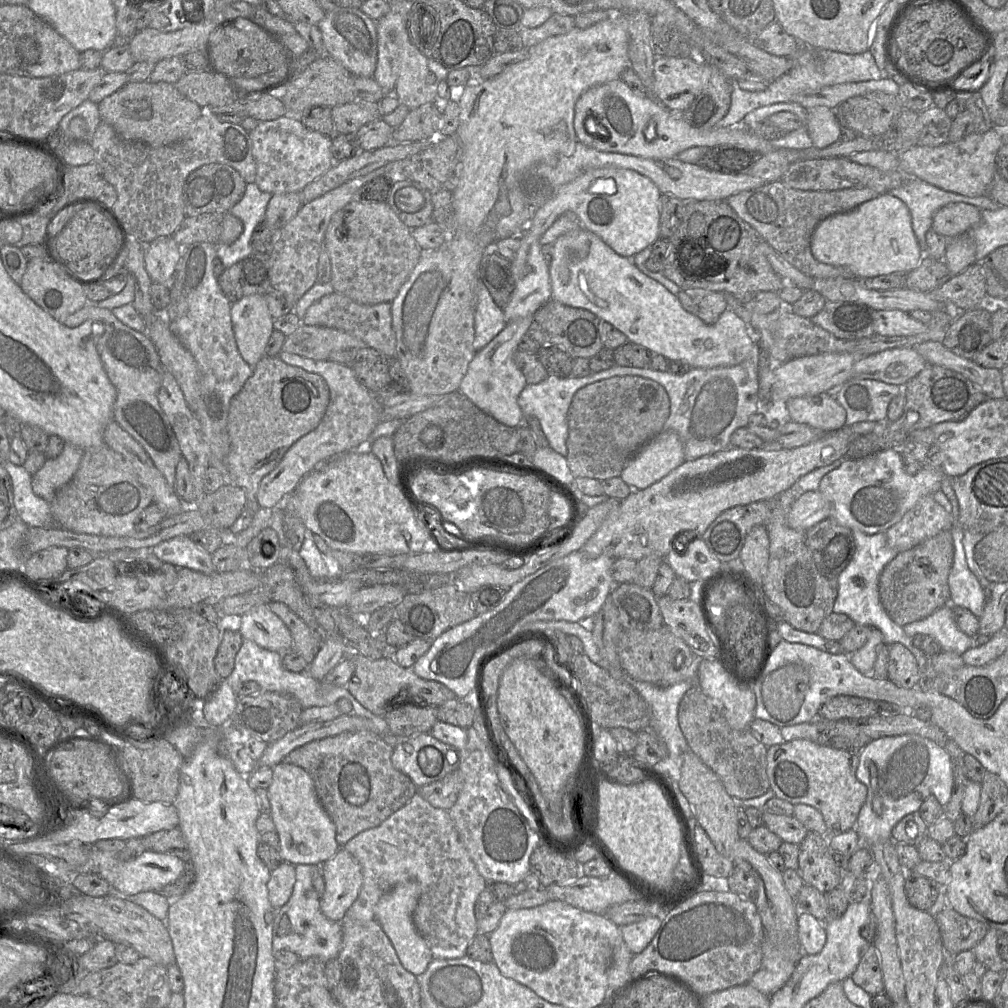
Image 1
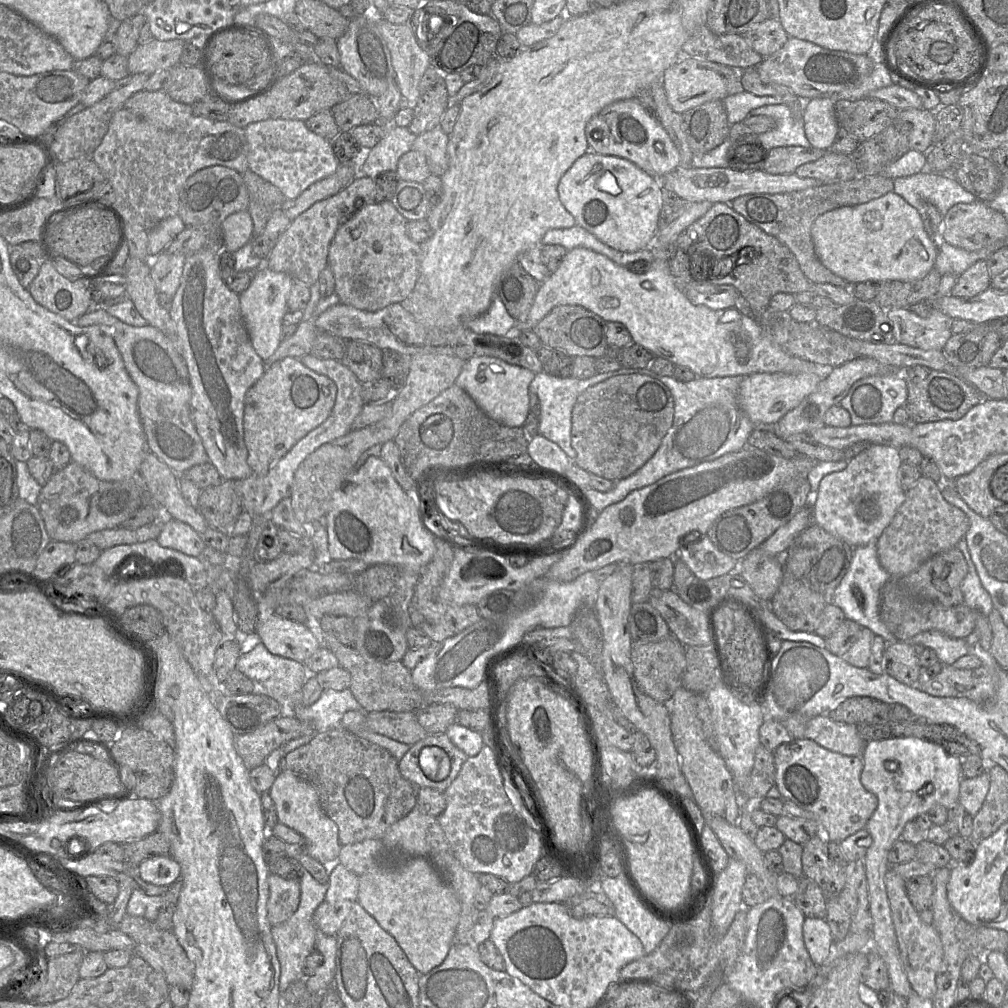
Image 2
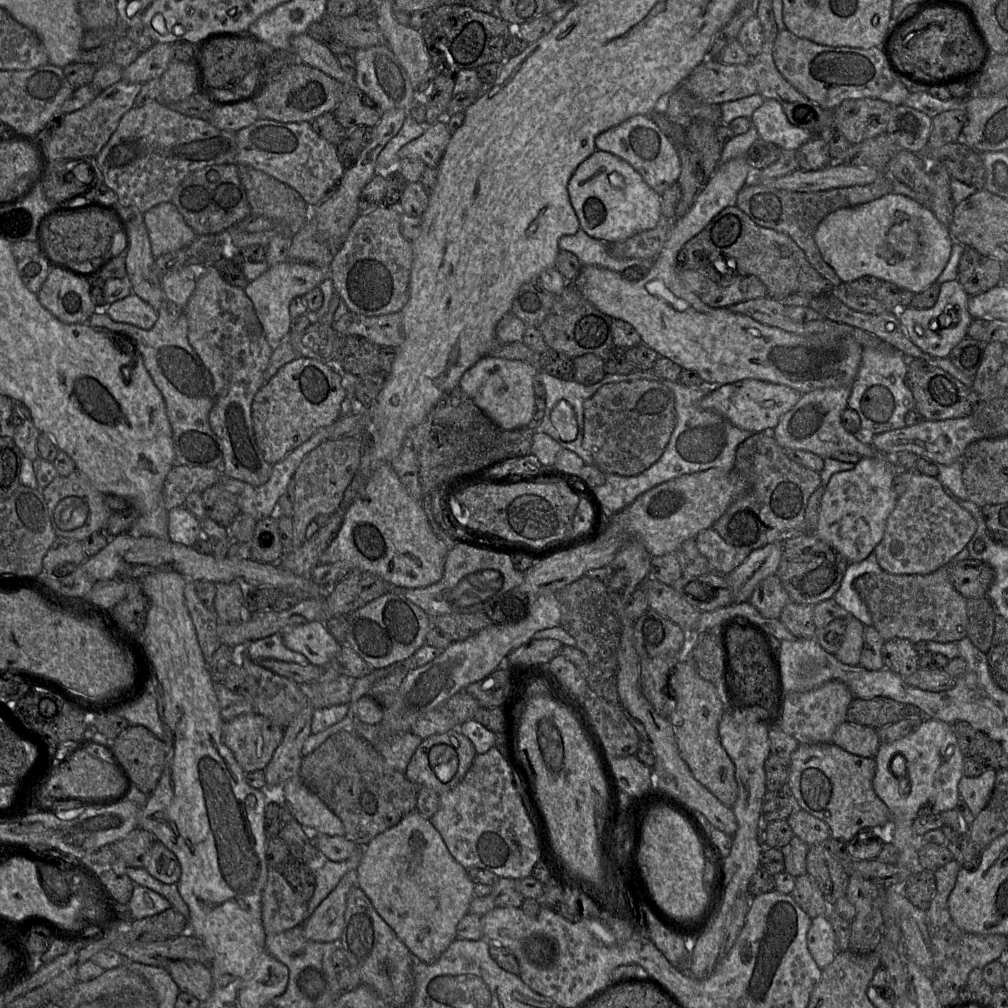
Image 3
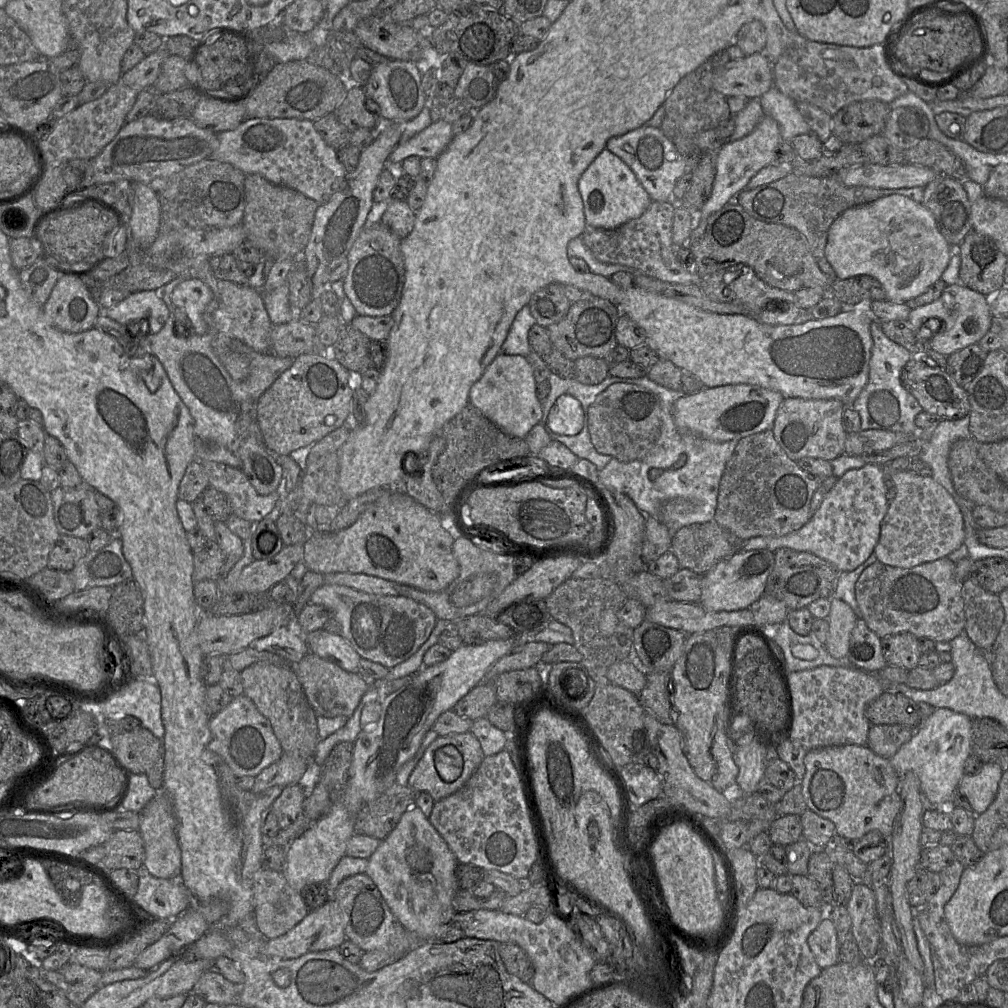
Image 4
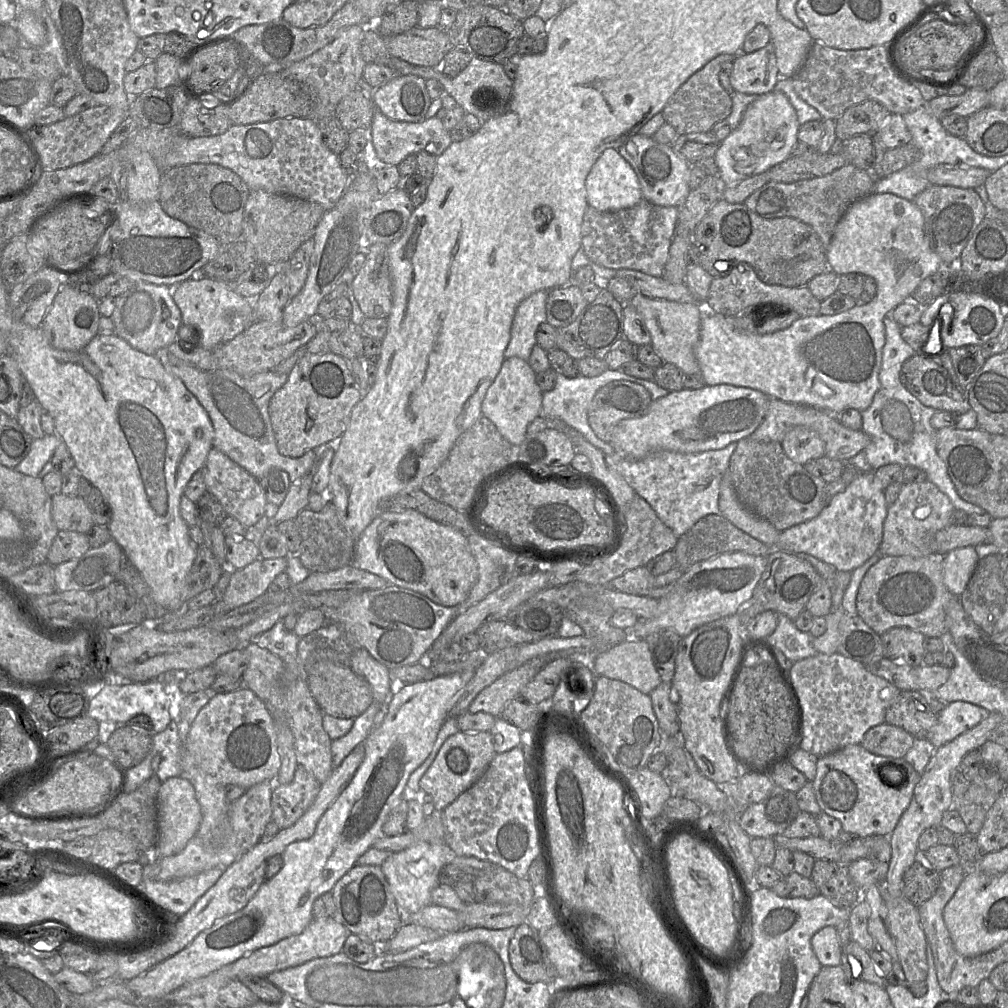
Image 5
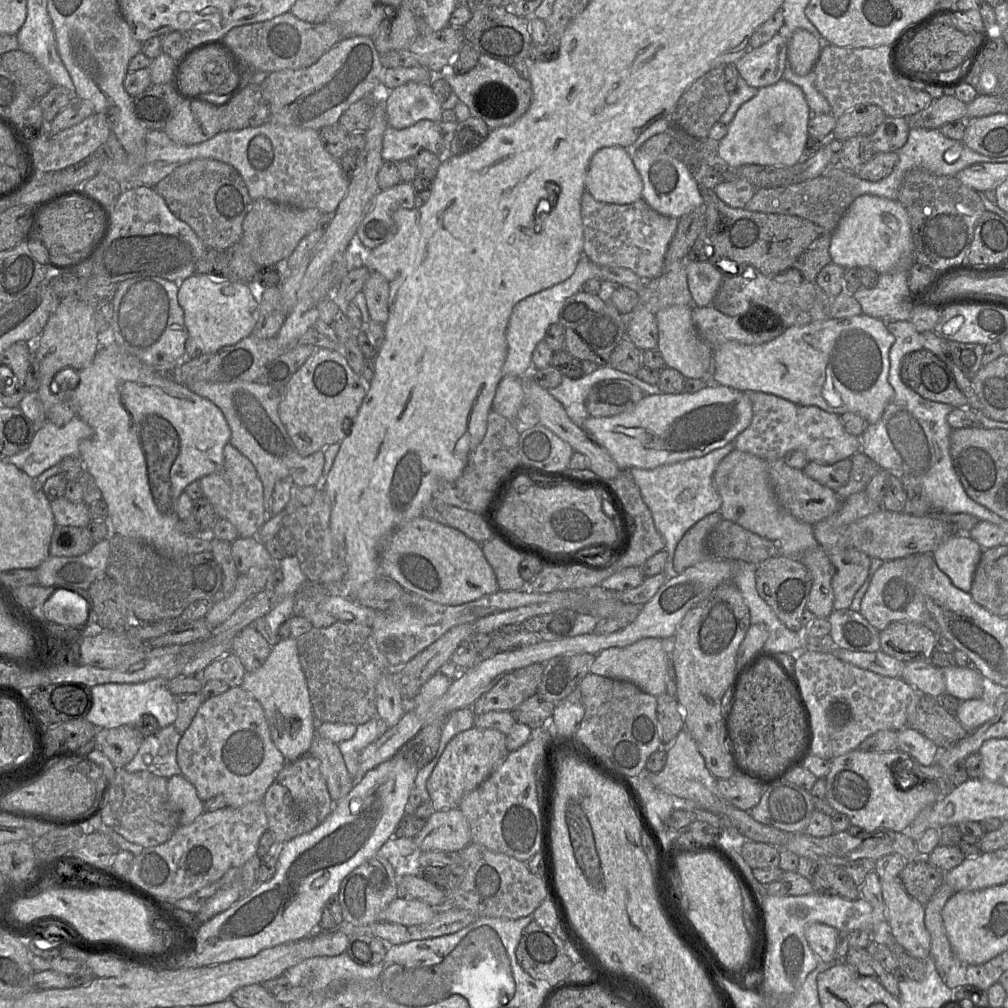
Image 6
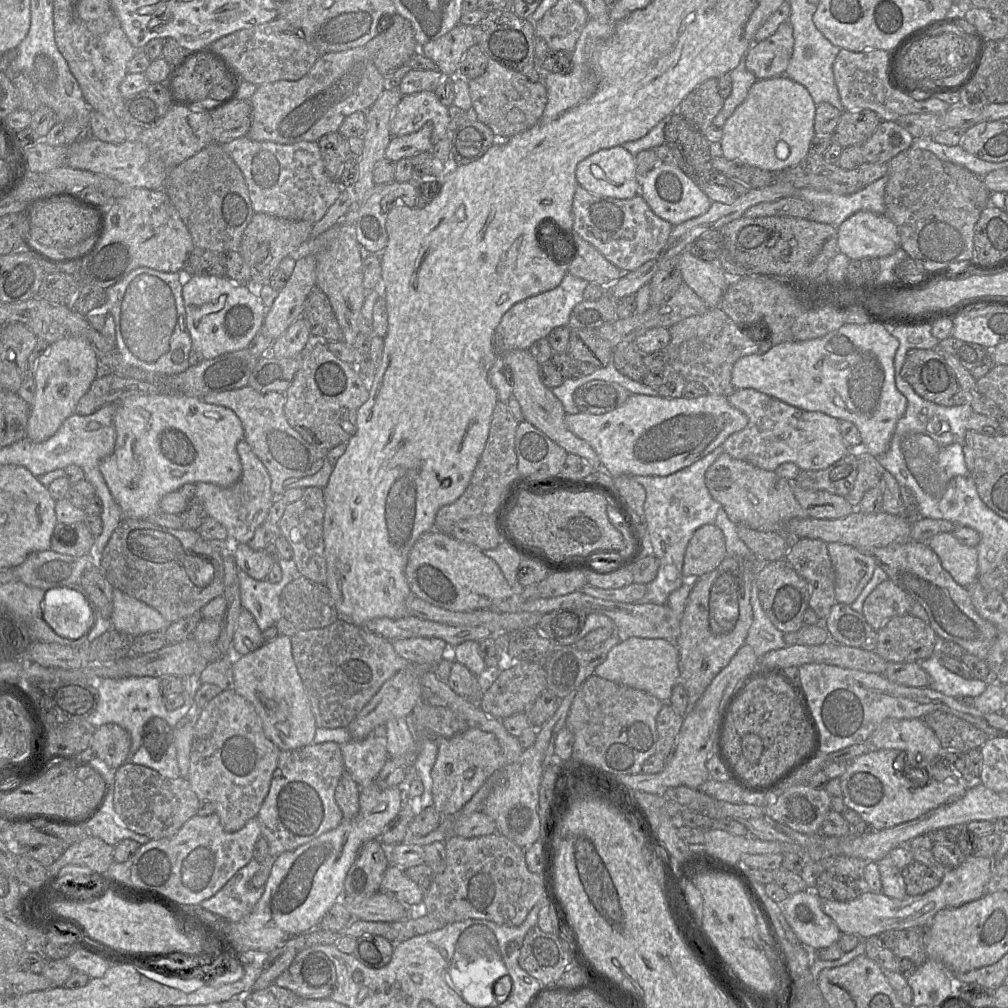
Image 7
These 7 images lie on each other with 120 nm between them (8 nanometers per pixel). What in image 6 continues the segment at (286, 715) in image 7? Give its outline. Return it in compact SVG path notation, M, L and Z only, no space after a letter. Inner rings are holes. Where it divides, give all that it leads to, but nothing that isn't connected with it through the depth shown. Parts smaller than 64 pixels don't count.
M293 637L283 638L271 647L271 653L264 664L253 672L246 672L241 686L262 705L271 739L286 761L294 761L307 754L318 722L300 664L297 640Z

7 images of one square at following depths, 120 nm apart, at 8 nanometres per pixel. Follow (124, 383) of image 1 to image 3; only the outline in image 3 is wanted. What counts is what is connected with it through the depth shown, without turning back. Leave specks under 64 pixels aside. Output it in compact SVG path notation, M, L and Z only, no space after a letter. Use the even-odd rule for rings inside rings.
M164 302L158 310L158 319L150 330L113 321L107 314L93 313L87 323L93 328L104 327L123 336L128 350L132 344L134 351L142 358L165 401L166 414L172 429L175 463L222 470L223 453L209 424L209 412L215 402L214 382L208 368L188 341L186 317L170 315Z

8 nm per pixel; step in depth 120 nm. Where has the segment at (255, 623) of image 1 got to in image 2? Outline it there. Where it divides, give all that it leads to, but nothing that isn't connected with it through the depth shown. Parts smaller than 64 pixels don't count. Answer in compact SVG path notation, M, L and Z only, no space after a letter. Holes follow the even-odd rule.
M263 613L256 633L265 647L274 655L304 662L321 648L314 631L304 623Z

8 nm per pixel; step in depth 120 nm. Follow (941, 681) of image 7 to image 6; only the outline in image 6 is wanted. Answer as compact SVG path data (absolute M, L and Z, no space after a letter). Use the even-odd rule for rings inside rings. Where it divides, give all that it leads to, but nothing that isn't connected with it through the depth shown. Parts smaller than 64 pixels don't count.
M940 668L945 678L946 691L960 701L983 695L982 676L975 668Z

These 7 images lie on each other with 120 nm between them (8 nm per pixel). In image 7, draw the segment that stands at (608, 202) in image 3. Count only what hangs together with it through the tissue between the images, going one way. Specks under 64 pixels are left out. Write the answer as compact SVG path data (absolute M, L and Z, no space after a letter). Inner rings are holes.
M622 146L601 149L578 163L575 172L578 185L601 197L630 199L639 194L636 157Z

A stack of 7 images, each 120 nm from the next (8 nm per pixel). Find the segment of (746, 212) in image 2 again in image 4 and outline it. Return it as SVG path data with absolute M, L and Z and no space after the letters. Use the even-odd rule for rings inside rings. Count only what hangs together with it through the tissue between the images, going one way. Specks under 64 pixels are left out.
M789 173L785 177L774 182L753 188L744 189L735 199L729 203L737 203L752 217L765 223L783 224L801 232L807 239L809 249L821 271L832 281L837 280L835 271L825 257L828 230L834 220L845 210L866 204L882 197L882 190L865 186L846 186L836 176L809 177Z

